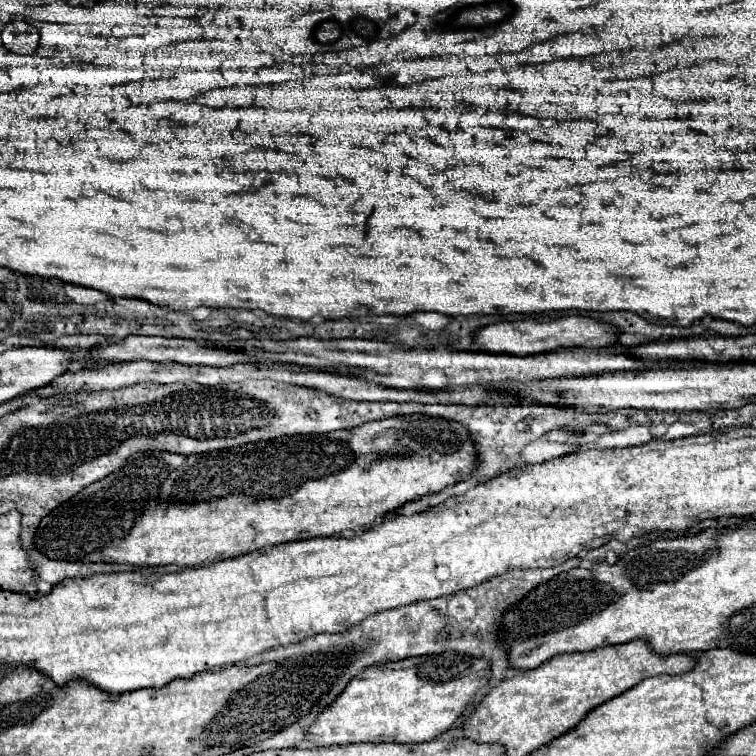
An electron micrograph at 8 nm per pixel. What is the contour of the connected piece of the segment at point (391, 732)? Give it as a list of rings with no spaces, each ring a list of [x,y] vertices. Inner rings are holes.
[[[455,652],[437,656],[413,656],[395,662],[379,662],[361,672],[361,678],[353,678],[345,690],[329,704],[315,722],[305,728],[305,740],[309,746],[333,746],[333,744],[357,744],[357,742],[427,742],[449,730],[457,722],[467,704],[475,700],[475,694],[489,682],[489,662],[483,658],[471,658]]]

